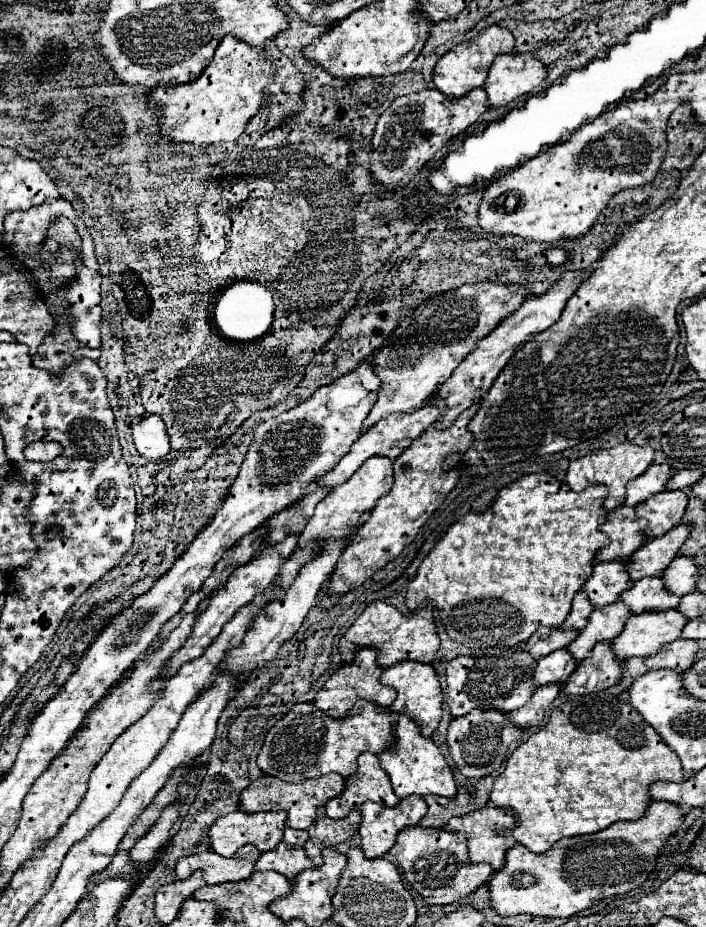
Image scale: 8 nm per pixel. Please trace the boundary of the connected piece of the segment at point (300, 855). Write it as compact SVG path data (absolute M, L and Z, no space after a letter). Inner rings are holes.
M283 842L275 850L263 852L259 856L259 860L255 862L255 870L275 870L289 880L307 868L313 868L313 864L311 864L311 860L307 860L303 848L287 846Z

